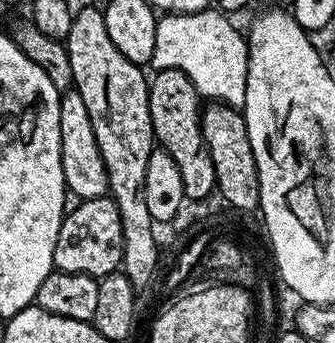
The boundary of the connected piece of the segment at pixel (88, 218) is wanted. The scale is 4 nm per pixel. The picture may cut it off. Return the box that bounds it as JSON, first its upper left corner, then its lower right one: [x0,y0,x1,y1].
[53,195,123,278]

